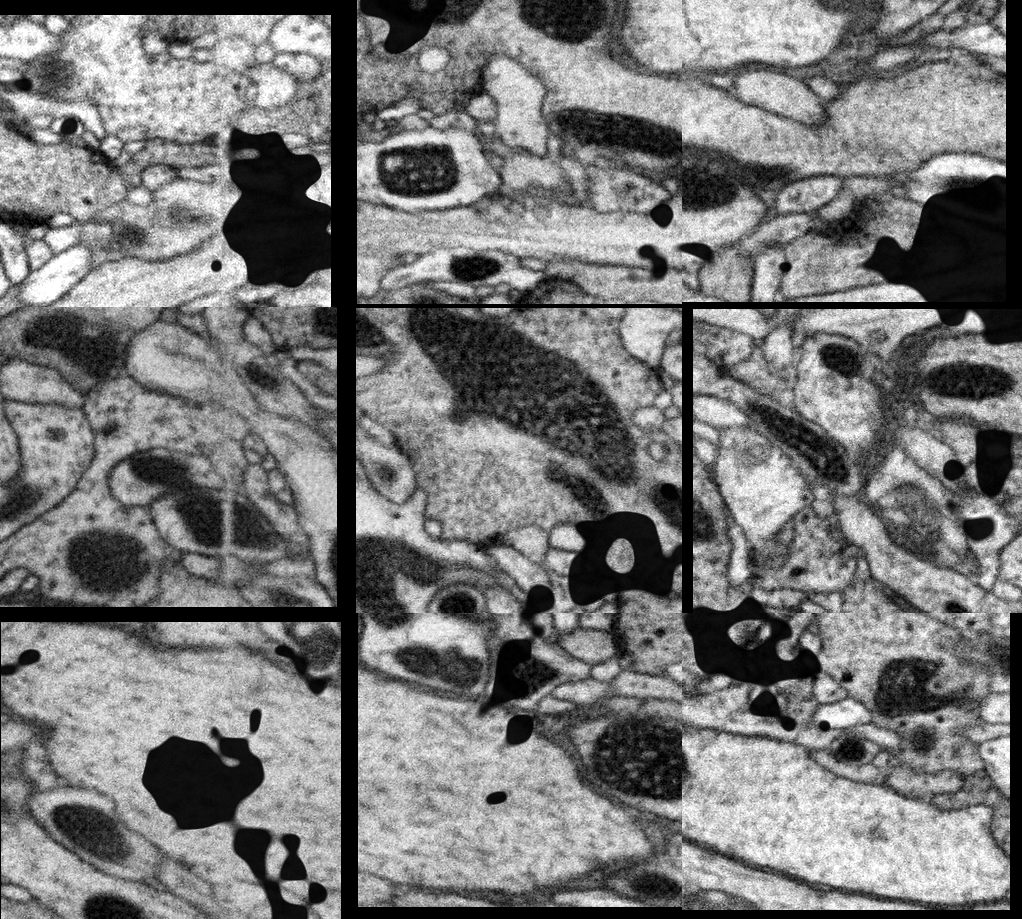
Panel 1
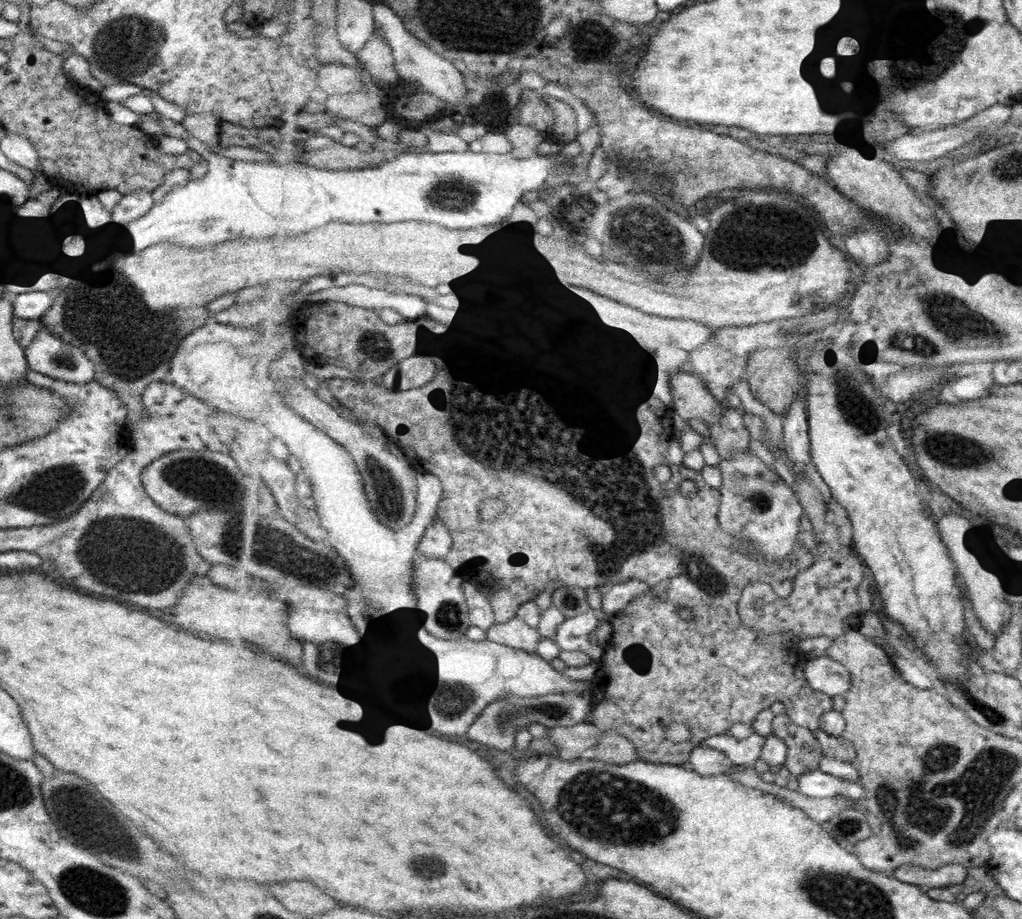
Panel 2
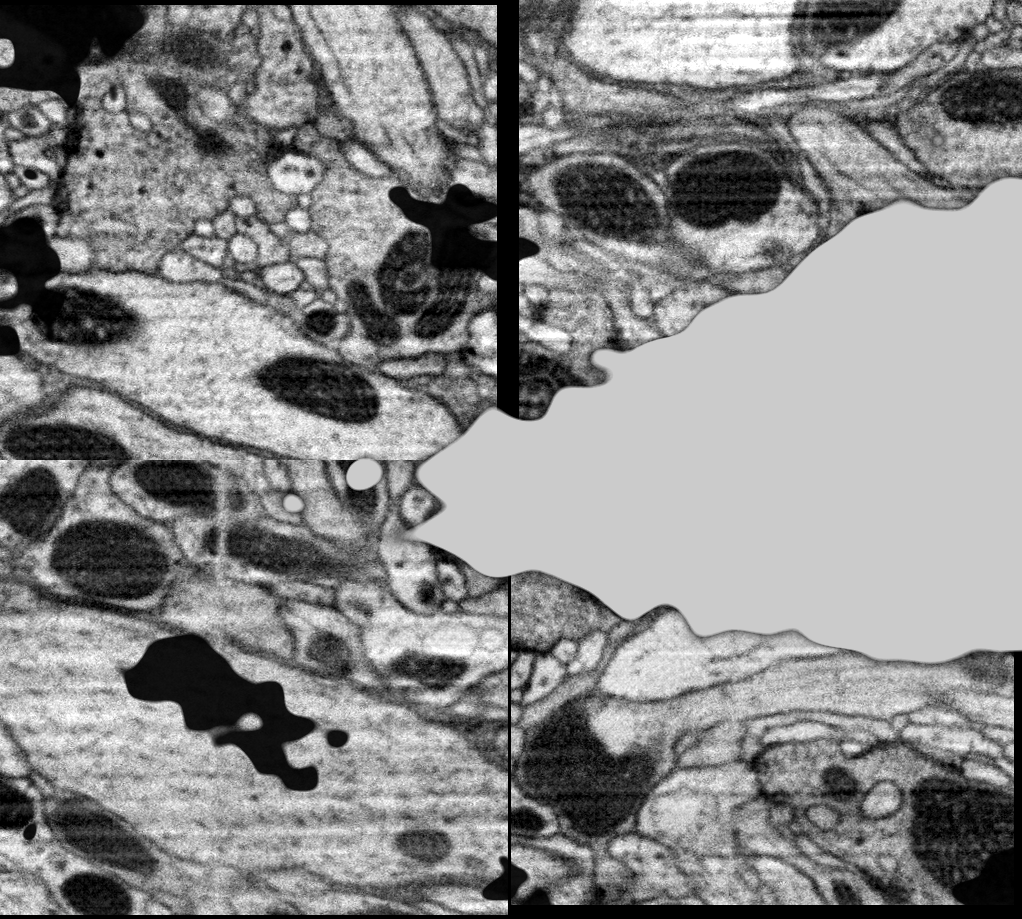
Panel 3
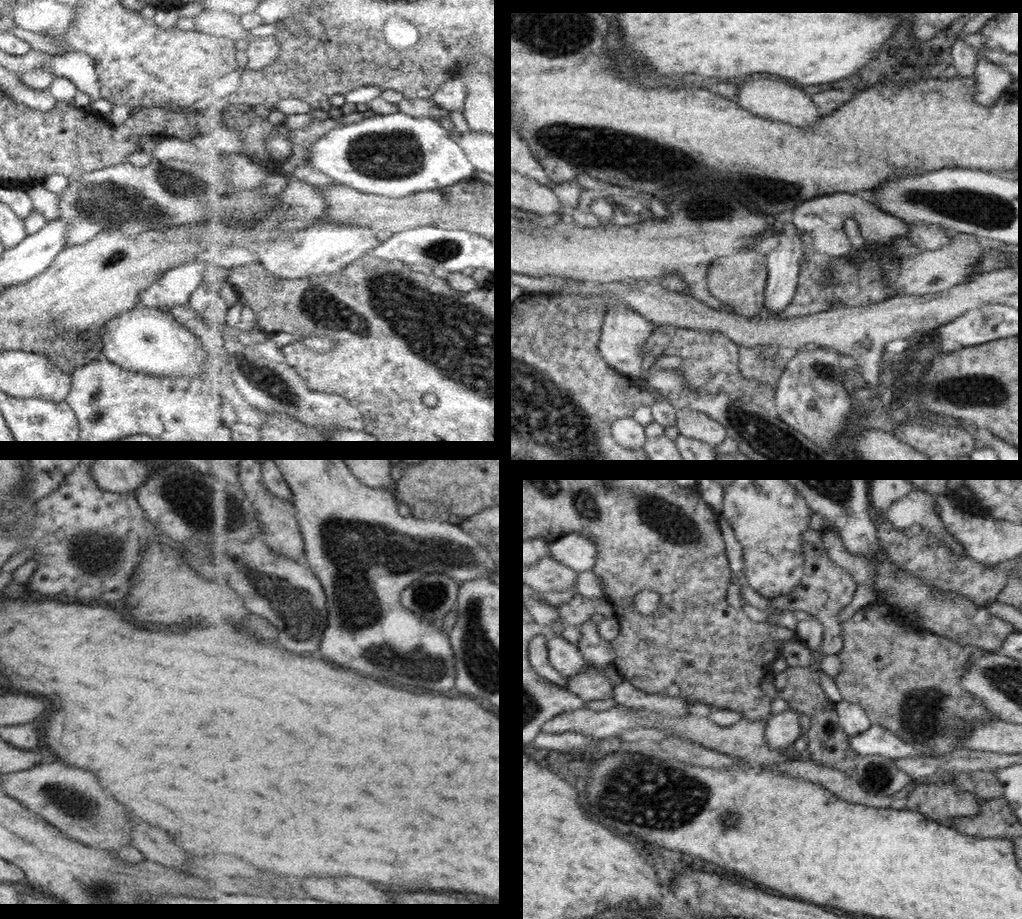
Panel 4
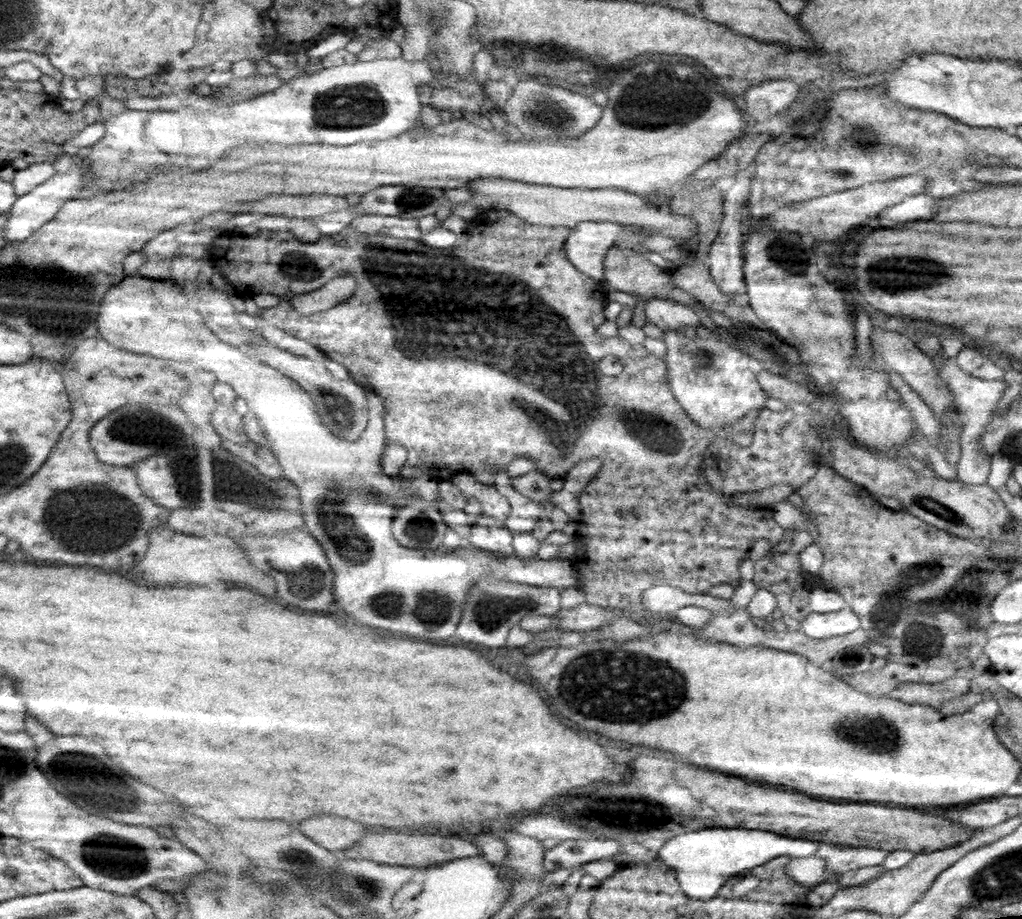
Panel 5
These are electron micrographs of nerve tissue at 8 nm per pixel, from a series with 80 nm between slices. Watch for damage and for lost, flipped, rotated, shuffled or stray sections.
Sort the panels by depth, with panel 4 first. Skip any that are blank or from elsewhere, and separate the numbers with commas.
4, 1, 5, 2, 3

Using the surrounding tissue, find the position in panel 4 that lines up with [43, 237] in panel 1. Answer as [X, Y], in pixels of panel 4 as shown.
[35, 203]

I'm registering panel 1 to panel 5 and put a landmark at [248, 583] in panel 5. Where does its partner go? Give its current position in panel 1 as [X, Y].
[266, 650]

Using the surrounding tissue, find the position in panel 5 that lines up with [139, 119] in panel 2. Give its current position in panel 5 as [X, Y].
[27, 87]

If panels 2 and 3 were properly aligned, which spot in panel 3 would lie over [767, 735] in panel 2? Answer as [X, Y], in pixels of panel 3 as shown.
[234, 235]

